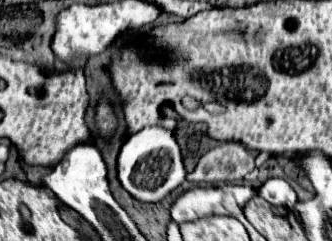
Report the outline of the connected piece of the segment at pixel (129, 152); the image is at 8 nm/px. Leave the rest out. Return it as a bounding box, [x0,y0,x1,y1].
[117,126,185,202]

